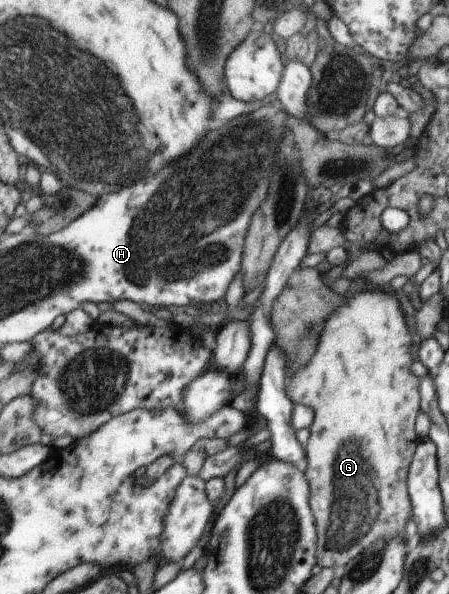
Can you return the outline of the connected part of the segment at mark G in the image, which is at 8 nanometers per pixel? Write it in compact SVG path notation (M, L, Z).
M360 290L356 293L354 298L338 308L334 314L328 314L316 344L316 352L312 354L312 358L304 364L304 368L300 368L298 372L289 374L285 378L286 394L290 398L293 405L304 405L312 408L314 418L312 424L309 426L310 436L305 448L306 466L305 475L308 477L308 482L311 484L311 508L314 510L316 516L316 524L319 528L319 547L316 548L319 556L319 564L322 568L334 568L345 566L350 563L355 556L360 555L360 552L370 548L376 540L392 540L396 536L400 536L400 532L404 530L408 518L412 516L412 506L410 506L410 470L412 456L415 456L415 451L418 450L416 446L416 428L415 423L418 422L420 413L420 394L418 394L418 378L410 372L410 364L414 363L412 356L410 356L410 334L404 322L404 316L400 312L398 306L398 298L392 296L397 293L382 294L384 291Z

